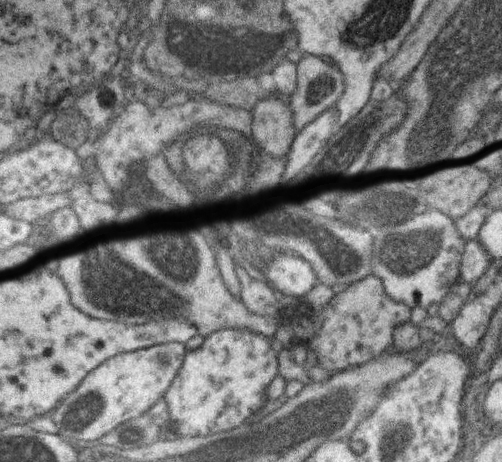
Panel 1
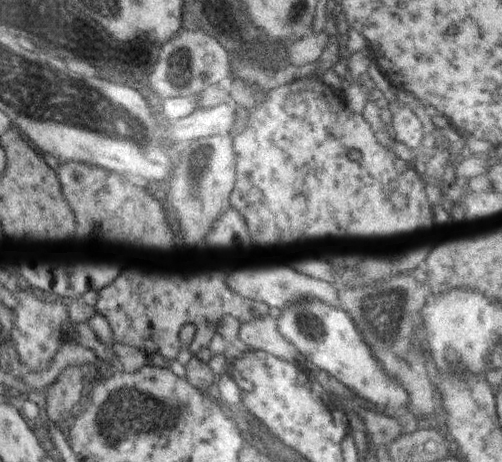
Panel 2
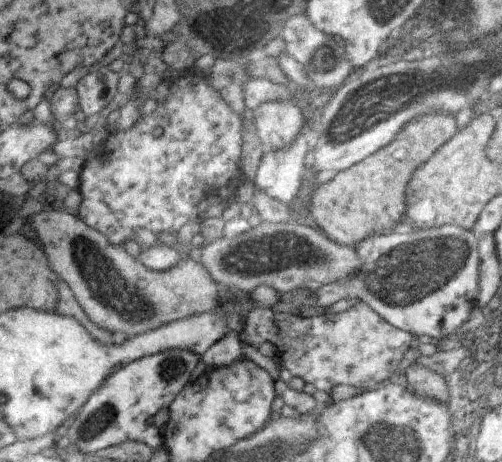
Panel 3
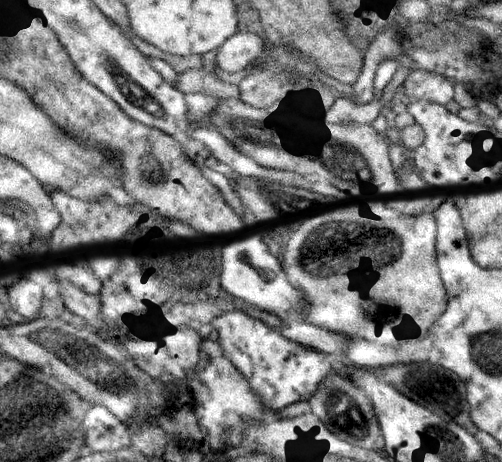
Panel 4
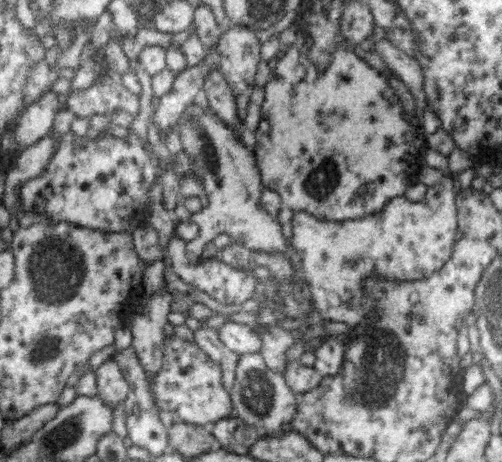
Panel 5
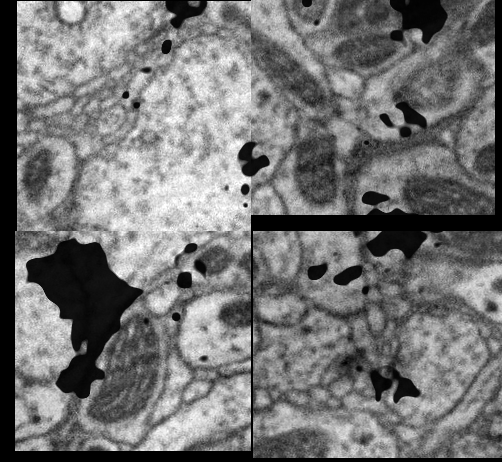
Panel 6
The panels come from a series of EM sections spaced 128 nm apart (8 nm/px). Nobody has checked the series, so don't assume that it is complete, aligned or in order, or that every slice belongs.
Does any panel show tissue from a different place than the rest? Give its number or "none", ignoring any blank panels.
5

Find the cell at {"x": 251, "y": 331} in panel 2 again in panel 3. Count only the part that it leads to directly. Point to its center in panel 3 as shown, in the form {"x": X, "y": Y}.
{"x": 227, "y": 351}

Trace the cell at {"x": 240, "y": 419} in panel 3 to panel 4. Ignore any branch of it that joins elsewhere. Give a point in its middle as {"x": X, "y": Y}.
{"x": 279, "y": 373}

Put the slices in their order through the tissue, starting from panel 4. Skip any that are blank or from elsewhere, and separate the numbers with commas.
4, 1, 3, 2, 6

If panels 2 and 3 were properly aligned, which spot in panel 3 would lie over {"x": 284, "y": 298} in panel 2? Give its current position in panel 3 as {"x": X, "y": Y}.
{"x": 213, "y": 332}

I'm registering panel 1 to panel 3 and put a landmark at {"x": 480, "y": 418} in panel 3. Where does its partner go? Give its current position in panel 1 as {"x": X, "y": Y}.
{"x": 476, "y": 404}

